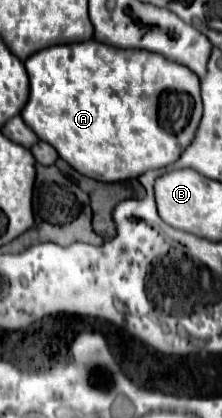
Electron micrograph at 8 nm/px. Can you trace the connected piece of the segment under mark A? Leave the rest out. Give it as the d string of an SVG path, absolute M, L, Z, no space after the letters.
M90 39L90 41L82 41L82 43L66 43L66 45L46 47L46 49L34 53L32 57L28 57L24 61L24 67L26 67L28 77L30 77L30 97L28 97L28 103L24 105L22 113L20 113L24 123L38 135L38 139L50 143L58 151L58 155L66 163L70 163L78 173L82 173L86 177L92 177L92 179L98 179L98 181L104 181L104 183L134 179L144 171L162 169L162 167L168 167L170 163L174 163L180 157L182 149L186 149L190 145L190 141L194 139L196 127L198 127L200 117L202 117L198 75L192 73L188 67L184 67L184 65L180 65L176 61L170 61L170 59L166 59L162 55L156 55L152 51L118 49L118 47L112 47L112 45L102 45L96 39Z

